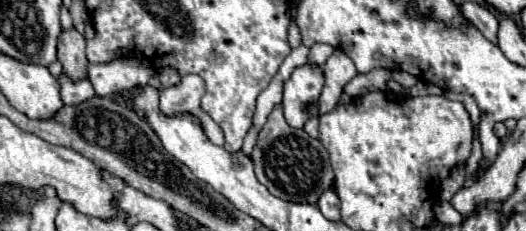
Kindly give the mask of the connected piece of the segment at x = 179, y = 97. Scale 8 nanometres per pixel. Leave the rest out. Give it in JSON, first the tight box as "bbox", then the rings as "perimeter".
{"bbox":[159,74,210,126],"perimeter":[[[188,74],[182,78],[180,84],[164,88],[159,98],[159,108],[164,114],[176,112],[190,112],[198,116],[202,126],[210,126],[210,116],[202,112],[200,98],[204,92],[204,80],[196,74]]]}

